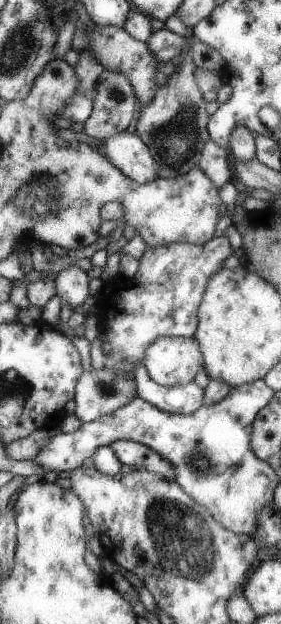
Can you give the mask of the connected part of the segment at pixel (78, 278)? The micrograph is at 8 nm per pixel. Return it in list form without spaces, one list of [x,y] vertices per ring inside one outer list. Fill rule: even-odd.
[[[76,265],[61,270],[55,275],[56,295],[63,304],[81,305],[89,297],[89,276]]]

